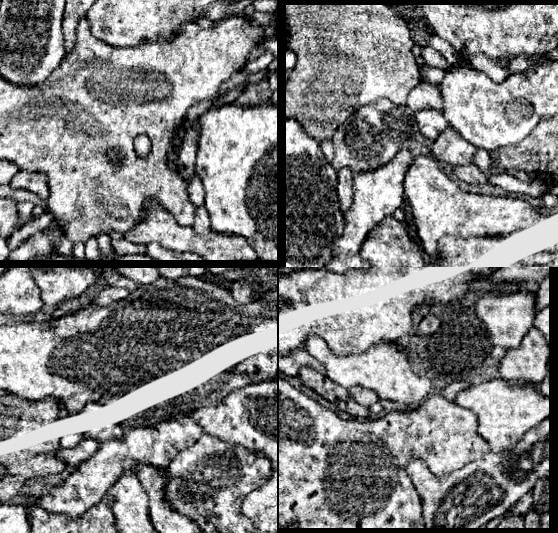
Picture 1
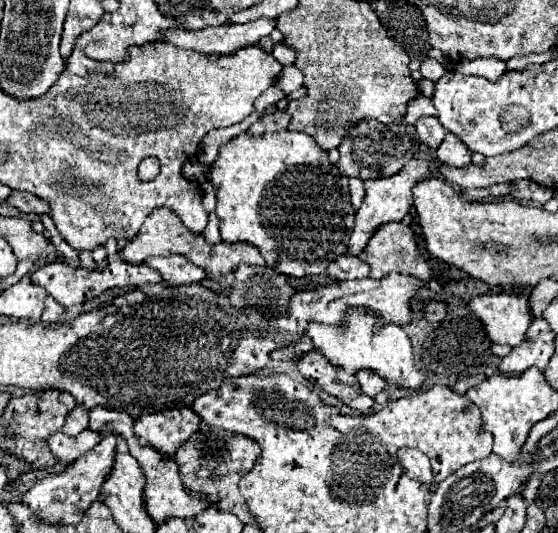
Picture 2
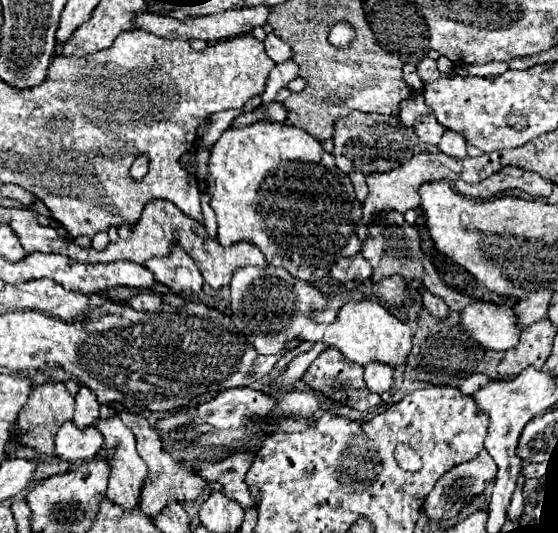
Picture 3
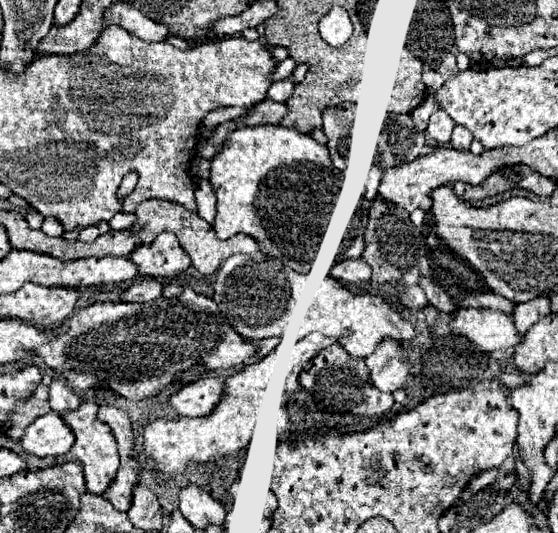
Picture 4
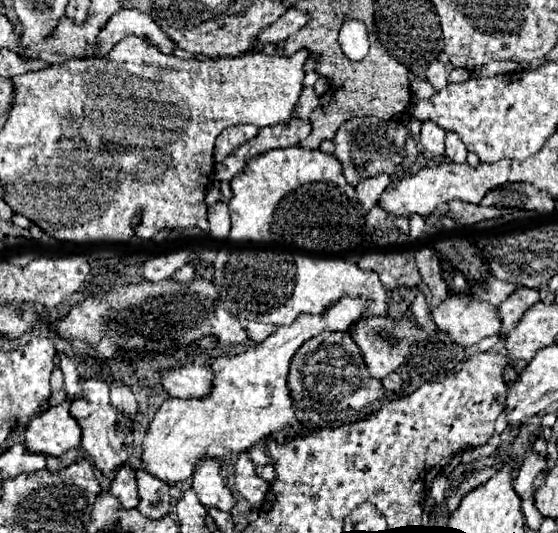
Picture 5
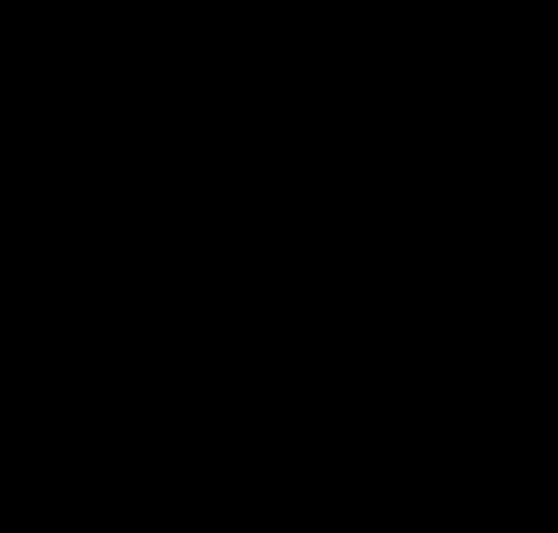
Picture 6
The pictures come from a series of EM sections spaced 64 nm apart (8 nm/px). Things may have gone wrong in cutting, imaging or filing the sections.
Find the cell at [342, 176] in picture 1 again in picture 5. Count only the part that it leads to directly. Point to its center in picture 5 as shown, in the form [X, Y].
[368, 193]

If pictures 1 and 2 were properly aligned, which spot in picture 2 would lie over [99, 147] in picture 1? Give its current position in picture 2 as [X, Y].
[104, 170]

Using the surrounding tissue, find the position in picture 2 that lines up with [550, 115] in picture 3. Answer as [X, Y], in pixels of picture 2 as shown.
[548, 113]

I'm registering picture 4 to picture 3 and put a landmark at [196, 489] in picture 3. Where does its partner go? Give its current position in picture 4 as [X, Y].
[176, 491]

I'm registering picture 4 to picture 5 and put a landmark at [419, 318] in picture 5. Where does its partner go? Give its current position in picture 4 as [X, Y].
[427, 331]

